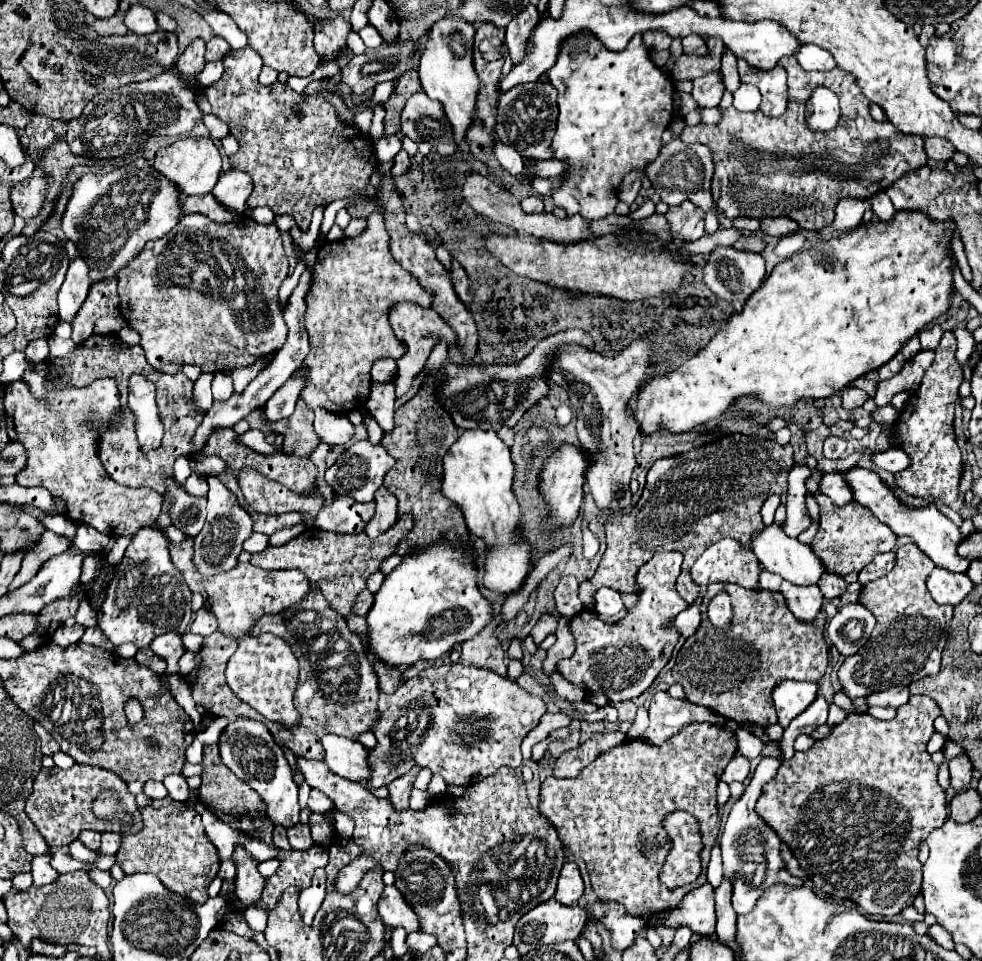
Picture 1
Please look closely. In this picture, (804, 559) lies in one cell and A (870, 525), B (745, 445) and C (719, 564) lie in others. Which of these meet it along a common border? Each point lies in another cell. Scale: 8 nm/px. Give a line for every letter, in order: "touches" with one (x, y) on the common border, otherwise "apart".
A: touches (818, 557)
B: touches (753, 535)
C: touches (755, 555)

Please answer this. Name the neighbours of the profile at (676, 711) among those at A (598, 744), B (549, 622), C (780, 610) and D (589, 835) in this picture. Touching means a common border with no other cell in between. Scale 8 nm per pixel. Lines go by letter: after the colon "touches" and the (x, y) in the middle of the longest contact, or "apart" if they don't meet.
A: apart
B: apart
C: touches (707, 708)
D: touches (678, 731)

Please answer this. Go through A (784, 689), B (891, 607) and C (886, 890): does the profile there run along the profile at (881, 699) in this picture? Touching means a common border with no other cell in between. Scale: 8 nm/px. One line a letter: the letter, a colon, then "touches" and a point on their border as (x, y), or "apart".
A: apart
B: touches (887, 689)
C: touches (905, 703)

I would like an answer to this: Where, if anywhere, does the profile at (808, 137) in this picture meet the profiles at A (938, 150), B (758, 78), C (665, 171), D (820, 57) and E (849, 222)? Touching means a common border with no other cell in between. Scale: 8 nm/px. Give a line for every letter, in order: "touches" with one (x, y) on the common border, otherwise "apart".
A: touches (924, 148)
B: touches (787, 95)
C: touches (712, 174)
D: touches (811, 70)
E: touches (836, 206)

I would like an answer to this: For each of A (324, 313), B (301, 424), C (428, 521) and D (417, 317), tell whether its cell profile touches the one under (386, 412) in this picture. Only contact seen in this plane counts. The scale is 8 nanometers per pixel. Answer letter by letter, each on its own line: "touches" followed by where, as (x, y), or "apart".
A: touches (368, 394)
B: apart
C: touches (393, 423)
D: touches (394, 388)

